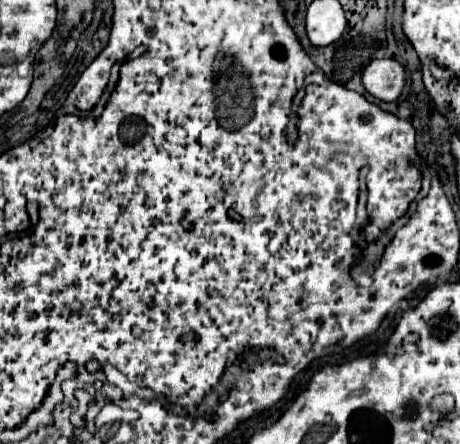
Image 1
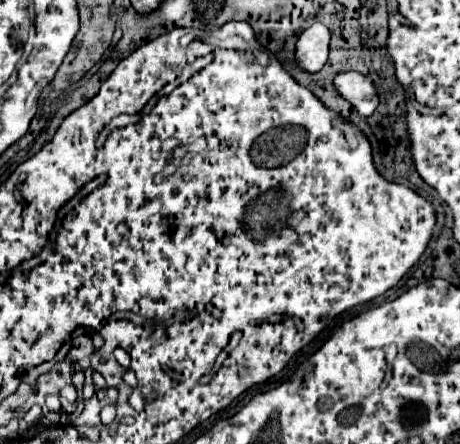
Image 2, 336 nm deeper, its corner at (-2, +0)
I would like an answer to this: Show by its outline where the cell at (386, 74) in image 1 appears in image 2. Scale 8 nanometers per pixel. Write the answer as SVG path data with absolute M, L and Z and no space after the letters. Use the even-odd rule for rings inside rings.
M348 71L348 73L338 73L334 77L334 89L344 97L362 117L370 117L374 109L378 107L378 95L368 77L364 77L358 71Z

